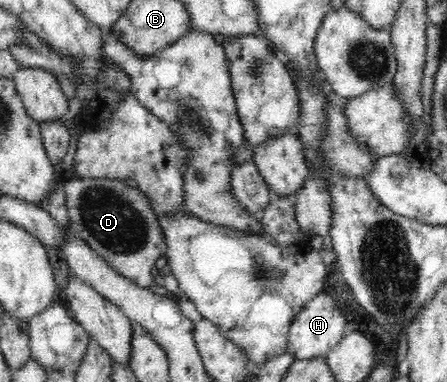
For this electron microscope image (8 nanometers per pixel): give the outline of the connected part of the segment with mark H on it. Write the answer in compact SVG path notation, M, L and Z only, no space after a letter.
M322 292L318 293L315 299L312 299L304 307L304 310L297 315L294 323L291 324L287 338L288 354L295 356L296 360L326 357L331 349L336 347L344 337L348 322L345 314L335 305L331 296Z

